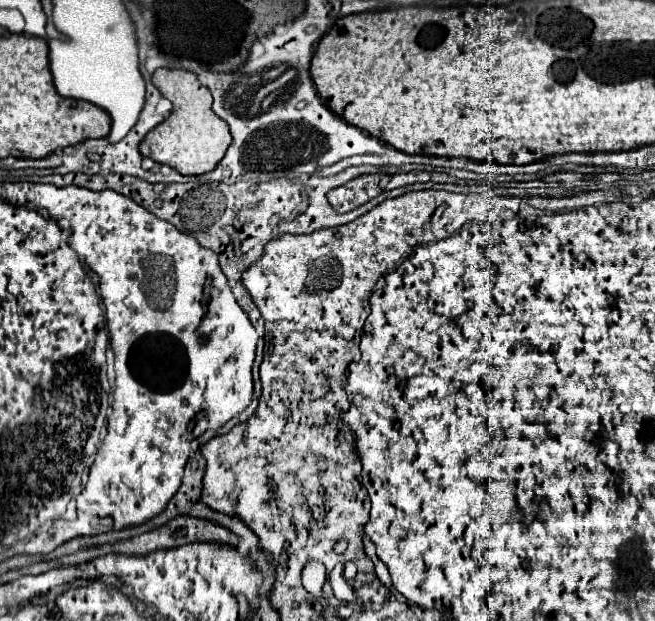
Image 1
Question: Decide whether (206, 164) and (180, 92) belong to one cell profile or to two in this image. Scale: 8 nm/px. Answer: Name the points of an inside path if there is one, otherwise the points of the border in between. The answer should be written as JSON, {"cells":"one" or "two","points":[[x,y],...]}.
{"cells":"one","points":[[201,127]]}

